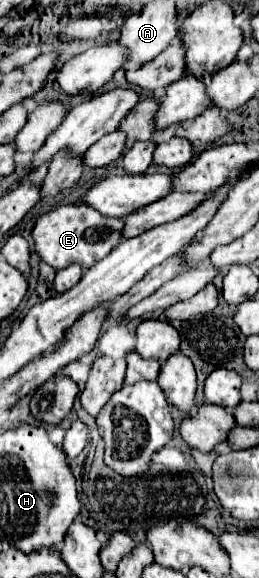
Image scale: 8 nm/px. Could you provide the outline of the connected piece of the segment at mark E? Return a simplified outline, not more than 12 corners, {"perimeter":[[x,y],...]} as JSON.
{"perimeter":[[88,204],[44,214],[32,236],[60,270],[90,268],[124,240],[122,218]]}

